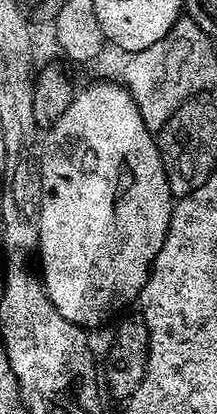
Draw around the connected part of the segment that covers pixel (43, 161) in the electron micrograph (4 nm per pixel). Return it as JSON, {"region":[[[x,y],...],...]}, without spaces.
{"region":[[[96,82],[81,94],[79,91],[70,108],[47,131],[40,154],[42,208],[38,270],[54,308],[66,320],[85,328],[106,321],[108,314],[119,306],[139,299],[152,261],[166,240],[174,205],[153,131],[146,128],[127,86],[116,82]]]}

